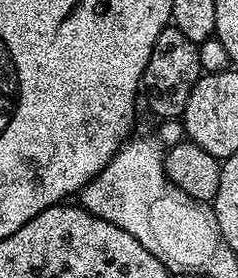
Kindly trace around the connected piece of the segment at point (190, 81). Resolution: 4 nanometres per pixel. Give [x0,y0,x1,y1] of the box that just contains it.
[141,25,203,120]

